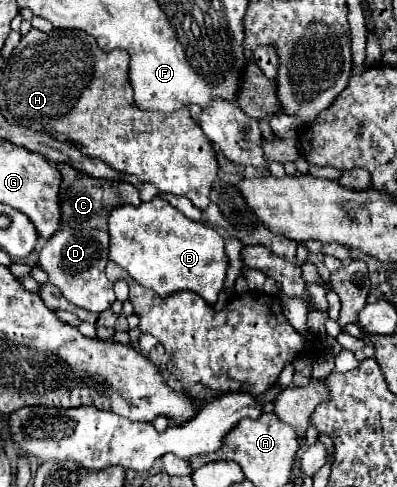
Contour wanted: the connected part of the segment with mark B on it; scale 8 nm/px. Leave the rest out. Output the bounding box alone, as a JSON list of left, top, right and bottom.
[109,196,229,306]

